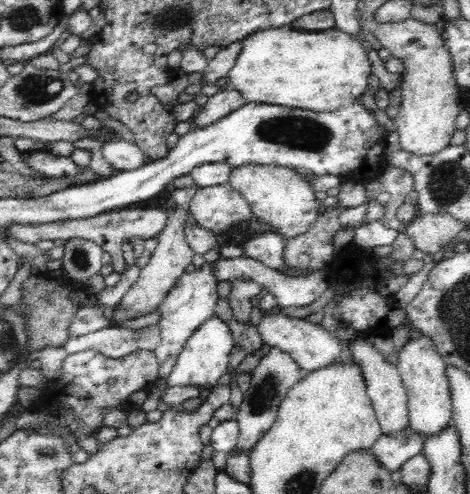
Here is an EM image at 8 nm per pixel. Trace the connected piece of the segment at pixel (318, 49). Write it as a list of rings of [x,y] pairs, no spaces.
[[[284,25],[279,27],[268,27],[264,30],[257,30],[249,35],[246,34],[243,40],[242,52],[238,54],[238,60],[236,60],[236,64],[234,64],[227,76],[230,85],[238,90],[247,102],[263,102],[264,104],[272,104],[276,106],[292,106],[293,108],[302,108],[308,112],[312,110],[316,113],[334,112],[334,110],[338,110],[338,108],[342,108],[342,106],[352,103],[356,99],[360,99],[368,86],[372,86],[375,83],[371,62],[366,50],[364,50],[362,42],[357,37],[354,37],[343,30],[331,28],[323,31],[301,31],[294,29],[294,27],[290,25]]]

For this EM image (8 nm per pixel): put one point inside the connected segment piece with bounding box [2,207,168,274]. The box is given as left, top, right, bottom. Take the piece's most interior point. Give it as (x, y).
(109, 230)

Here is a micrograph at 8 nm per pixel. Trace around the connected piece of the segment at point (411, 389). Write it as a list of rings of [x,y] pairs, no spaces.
[[[422,333],[415,339],[409,338],[404,346],[401,346],[396,366],[407,390],[409,425],[426,440],[451,422],[453,404],[450,379],[446,375],[449,364],[440,355],[434,341]]]

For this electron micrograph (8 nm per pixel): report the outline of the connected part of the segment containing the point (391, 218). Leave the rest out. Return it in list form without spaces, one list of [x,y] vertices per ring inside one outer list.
[[[387,164],[376,180],[382,183],[385,190],[391,195],[390,201],[386,204],[386,212],[380,221],[386,228],[400,230],[402,224],[396,216],[396,211],[404,203],[407,194],[414,188],[412,175],[404,168]]]

